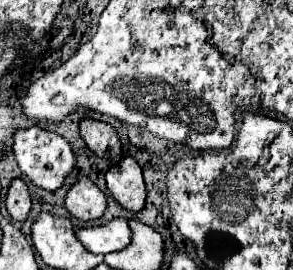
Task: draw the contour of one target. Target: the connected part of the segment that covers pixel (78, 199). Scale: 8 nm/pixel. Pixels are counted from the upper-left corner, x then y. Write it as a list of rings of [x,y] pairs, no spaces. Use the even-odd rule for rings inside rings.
[[[82,177],[68,191],[66,209],[80,221],[100,219],[106,209],[106,195],[88,177]]]

